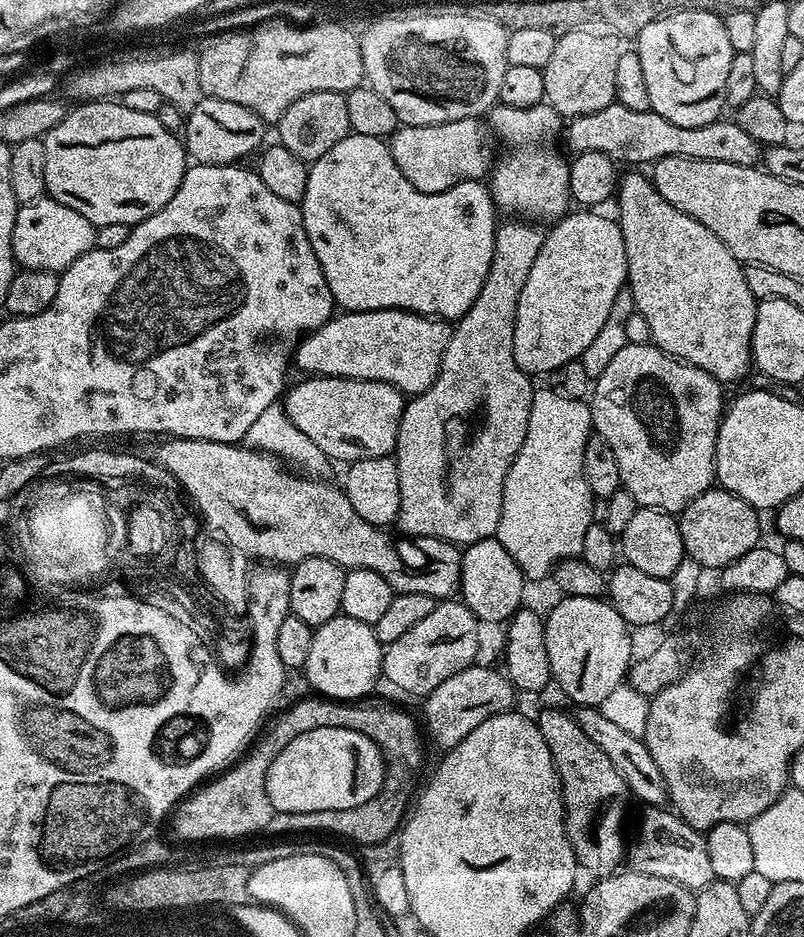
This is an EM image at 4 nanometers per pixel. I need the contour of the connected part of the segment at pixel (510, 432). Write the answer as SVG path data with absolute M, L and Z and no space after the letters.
M508 218L497 227L494 242L494 258L490 262L490 270L486 274L486 282L482 282L482 290L478 298L474 298L474 306L466 310L466 314L455 321L448 337L446 354L442 354L442 366L434 378L434 382L424 392L415 393L405 403L402 422L396 439L394 459L398 466L398 490L400 491L400 512L396 516L396 524L408 536L419 538L429 536L439 540L449 540L457 546L467 546L479 540L493 539L498 530L498 522L502 514L502 490L506 482L506 474L518 454L522 450L522 442L526 438L526 426L530 426L530 406L534 385L531 384L529 373L523 372L514 362L514 326L518 314L518 294L522 294L522 286L526 286L526 277L530 274L530 266L534 266L534 258L538 258L538 250L542 250L545 238L543 231L539 232L535 223L519 218Z

